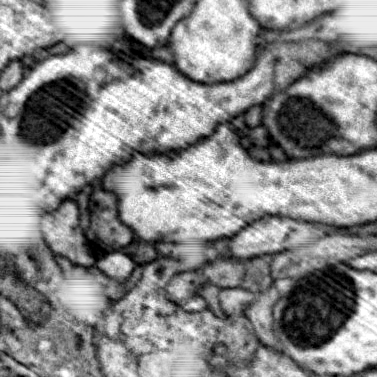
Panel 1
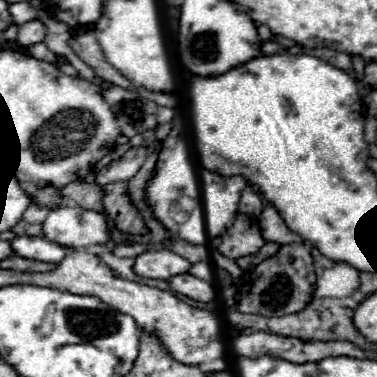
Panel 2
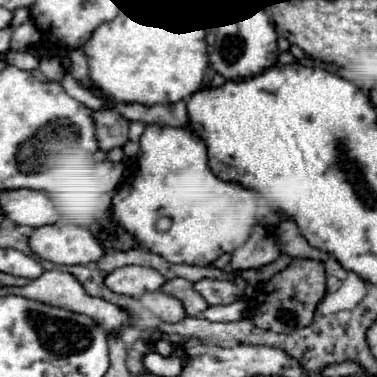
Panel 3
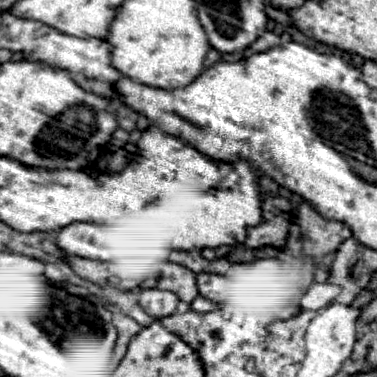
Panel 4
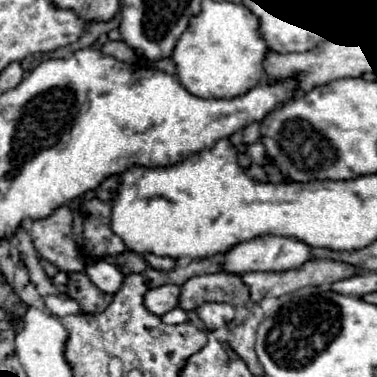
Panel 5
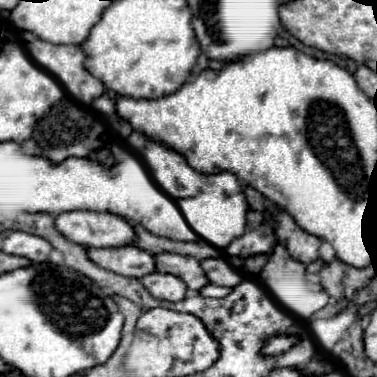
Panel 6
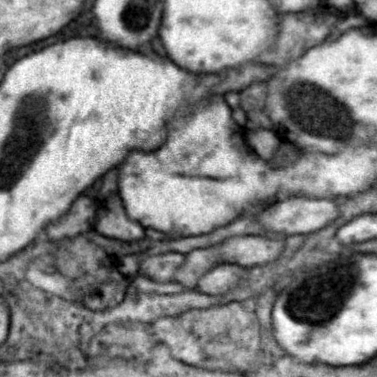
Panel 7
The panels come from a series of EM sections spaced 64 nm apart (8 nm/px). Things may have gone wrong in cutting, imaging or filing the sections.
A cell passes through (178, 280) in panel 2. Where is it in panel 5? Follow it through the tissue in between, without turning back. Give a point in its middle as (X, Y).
(216, 316)

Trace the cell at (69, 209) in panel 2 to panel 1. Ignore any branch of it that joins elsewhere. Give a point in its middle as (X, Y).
(267, 236)

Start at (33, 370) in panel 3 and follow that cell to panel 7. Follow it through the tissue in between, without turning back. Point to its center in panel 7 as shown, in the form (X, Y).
(343, 313)

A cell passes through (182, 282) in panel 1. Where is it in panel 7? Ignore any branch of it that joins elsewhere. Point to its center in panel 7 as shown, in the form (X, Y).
(162, 269)

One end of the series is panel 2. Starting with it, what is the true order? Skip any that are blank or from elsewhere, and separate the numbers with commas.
2, 3, 7, 6, 4, 5, 1

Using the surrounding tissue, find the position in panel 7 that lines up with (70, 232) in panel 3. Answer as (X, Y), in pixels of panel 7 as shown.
(303, 199)

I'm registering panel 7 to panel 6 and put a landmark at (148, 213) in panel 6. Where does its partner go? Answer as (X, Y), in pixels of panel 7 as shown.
(236, 203)

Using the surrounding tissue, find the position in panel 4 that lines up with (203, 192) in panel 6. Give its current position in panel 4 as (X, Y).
(219, 184)

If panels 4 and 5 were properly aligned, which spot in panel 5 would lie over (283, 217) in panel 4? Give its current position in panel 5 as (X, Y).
(91, 223)

